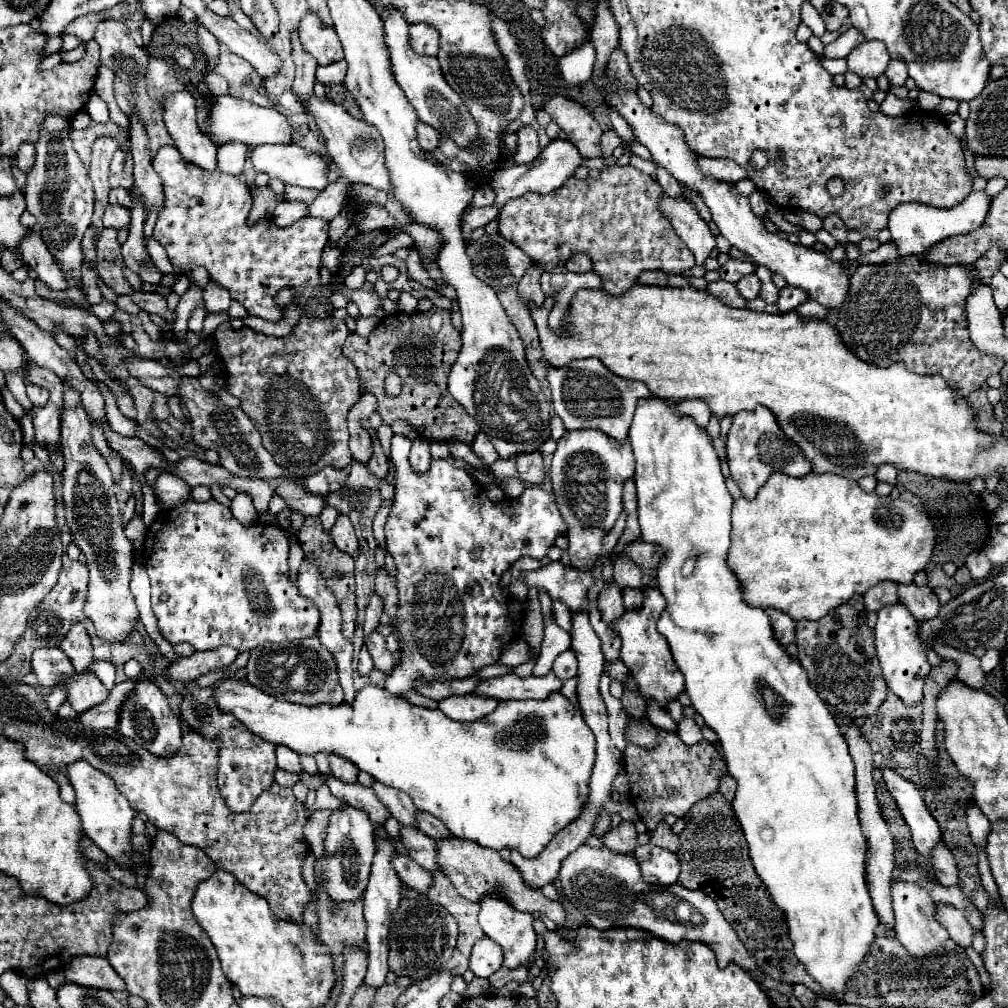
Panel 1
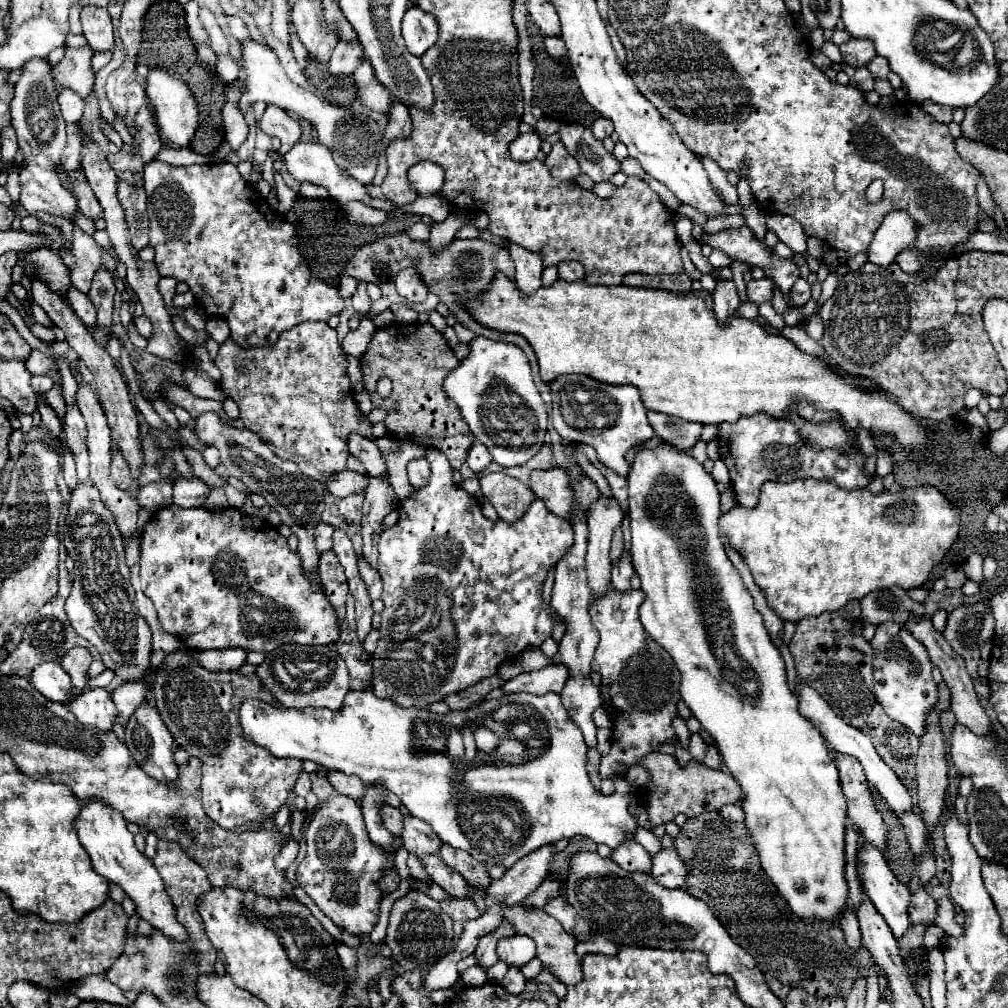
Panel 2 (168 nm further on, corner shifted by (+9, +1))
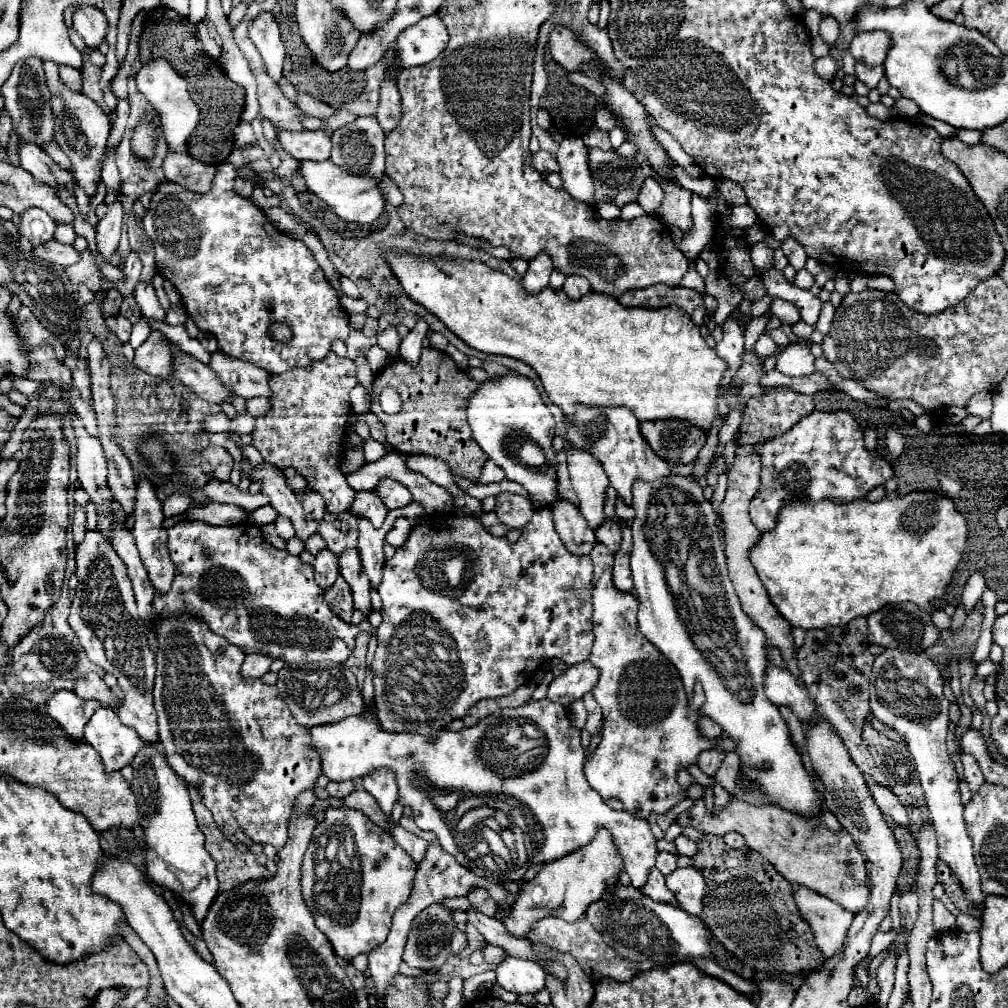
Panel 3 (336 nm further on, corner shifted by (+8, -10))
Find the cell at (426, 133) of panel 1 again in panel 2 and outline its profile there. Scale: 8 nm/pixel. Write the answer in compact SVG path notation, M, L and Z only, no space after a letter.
M391 100L391 108L387 114L387 128L383 134L383 146L387 146L395 138L403 138L411 134L411 118L407 106L403 106L399 100Z

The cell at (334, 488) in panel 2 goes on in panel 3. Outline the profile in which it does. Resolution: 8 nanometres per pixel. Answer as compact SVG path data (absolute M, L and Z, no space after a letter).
M356 491L356 497L350 505L350 511L358 517L368 519L374 527L380 527L384 523L386 513L388 513L384 503L380 503L380 497L372 491Z

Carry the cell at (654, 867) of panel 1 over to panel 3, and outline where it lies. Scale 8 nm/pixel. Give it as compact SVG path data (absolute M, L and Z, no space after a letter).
M694 867L674 869L666 877L666 887L674 893L680 907L690 915L702 915L702 899L706 891L706 883Z

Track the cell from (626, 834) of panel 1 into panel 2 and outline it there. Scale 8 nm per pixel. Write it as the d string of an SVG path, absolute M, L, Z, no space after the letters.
M625 840L613 850L613 860L627 872L651 872L651 856L635 840Z

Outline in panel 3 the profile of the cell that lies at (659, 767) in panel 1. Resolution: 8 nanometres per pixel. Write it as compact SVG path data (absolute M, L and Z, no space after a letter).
M732 797L720 811L708 811L704 805L704 799L696 799L690 809L678 815L676 825L680 827L694 827L702 833L714 833L724 835L730 829L744 835L750 849L764 855L780 875L786 875L790 883L804 885L834 903L842 905L844 909L858 913L866 907L870 899L870 879L866 871L866 861L860 855L856 843L848 835L848 831L832 833L824 823L818 827L812 825L806 819L800 819L798 815L792 815L790 811L784 811L774 805L752 805L746 801L740 801Z

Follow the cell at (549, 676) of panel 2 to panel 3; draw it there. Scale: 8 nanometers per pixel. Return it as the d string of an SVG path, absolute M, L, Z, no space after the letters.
M584 661L584 663L578 663L578 665L570 665L566 669L566 673L556 677L548 685L546 697L554 703L568 707L576 699L580 699L584 693L592 691L592 687L596 685L596 679L598 679L598 671L590 663Z

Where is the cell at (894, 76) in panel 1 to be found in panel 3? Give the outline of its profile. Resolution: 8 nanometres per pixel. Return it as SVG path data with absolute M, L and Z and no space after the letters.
M856 63L856 79L862 81L866 87L874 89L882 77L884 77L882 65L878 65L878 67L860 67L860 63Z

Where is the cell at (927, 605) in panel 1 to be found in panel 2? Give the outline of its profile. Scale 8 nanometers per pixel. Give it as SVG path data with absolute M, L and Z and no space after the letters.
M921 618L919 622L909 622L909 624L907 624L907 630L927 648L927 652L929 652L929 656L931 656L931 662L941 670L943 680L949 684L949 690L951 690L951 710L953 710L953 714L957 716L957 722L963 724L963 726L967 726L967 728L969 728L971 732L975 732L977 736L979 736L979 734L981 734L981 736L991 734L991 732L993 732L993 726L991 726L989 716L985 714L983 706L979 704L979 698L977 698L975 688L973 688L973 680L971 680L967 668L965 668L965 662L961 660L961 656L947 644L947 640L943 638L943 634L939 634L939 632L933 628L931 620L927 620L927 618Z

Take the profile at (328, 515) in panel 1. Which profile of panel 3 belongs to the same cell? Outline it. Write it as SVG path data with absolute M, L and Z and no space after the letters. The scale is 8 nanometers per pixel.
M326 547L316 555L314 561L314 571L316 571L316 581L320 583L322 589L328 589L338 575L338 563L336 563L336 555Z

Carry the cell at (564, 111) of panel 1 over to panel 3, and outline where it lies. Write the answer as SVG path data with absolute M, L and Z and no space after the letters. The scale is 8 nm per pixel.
M588 149L588 165L594 179L594 201L614 201L622 207L628 201L636 201L644 177L636 159L624 159L616 151Z

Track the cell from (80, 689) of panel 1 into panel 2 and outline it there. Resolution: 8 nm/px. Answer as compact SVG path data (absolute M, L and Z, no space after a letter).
M103 688L87 690L75 700L71 700L71 706L67 706L81 724L95 726L101 732L113 730L115 720L119 718L119 712L111 700L111 694Z

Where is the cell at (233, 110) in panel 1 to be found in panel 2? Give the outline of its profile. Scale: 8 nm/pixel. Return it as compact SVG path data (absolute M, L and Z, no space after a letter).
M275 104L267 106L261 118L261 130L269 136L277 136L281 144L287 146L287 150L291 150L301 140L301 134L303 134L301 124Z

